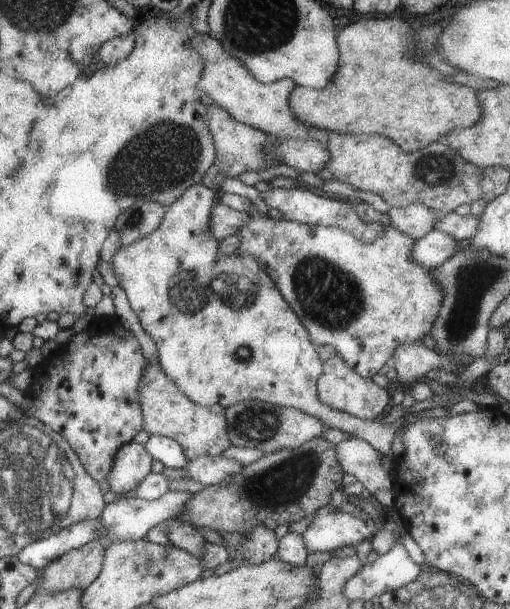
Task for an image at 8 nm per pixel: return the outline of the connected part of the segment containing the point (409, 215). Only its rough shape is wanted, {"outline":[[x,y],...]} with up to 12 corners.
{"outline":[[421,203],[390,207],[397,230],[413,240],[433,230],[436,211]]}

